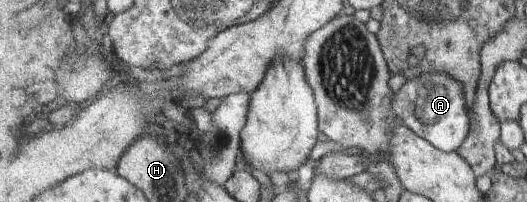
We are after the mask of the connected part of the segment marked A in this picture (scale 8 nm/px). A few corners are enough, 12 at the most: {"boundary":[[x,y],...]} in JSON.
{"boundary":[[431,69],[403,84],[403,125],[448,153],[470,133],[460,81]]}

